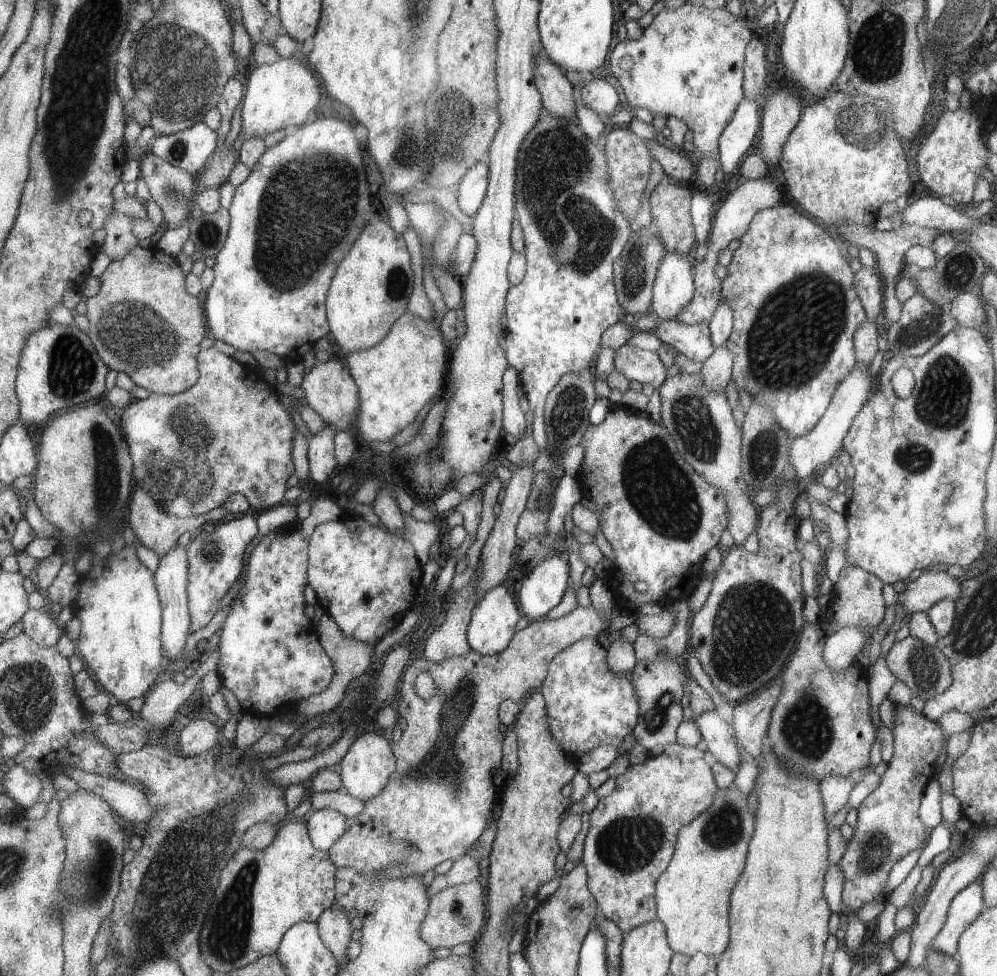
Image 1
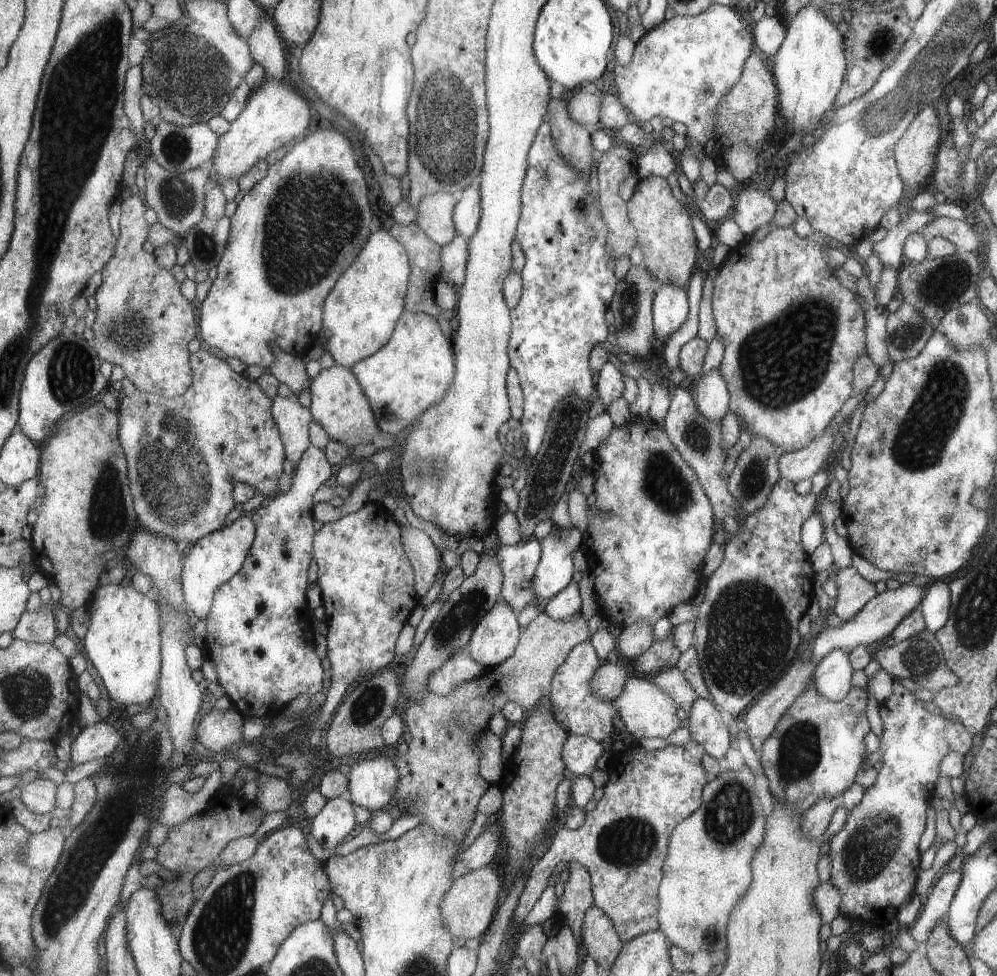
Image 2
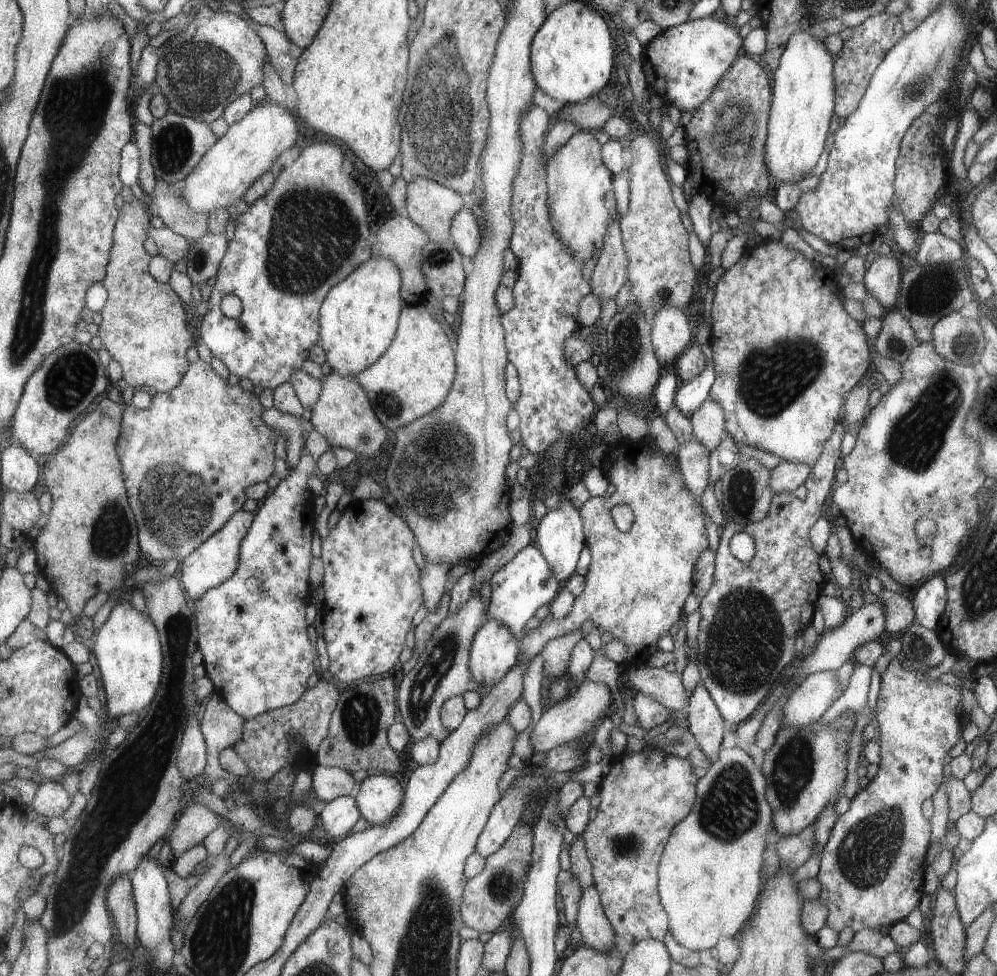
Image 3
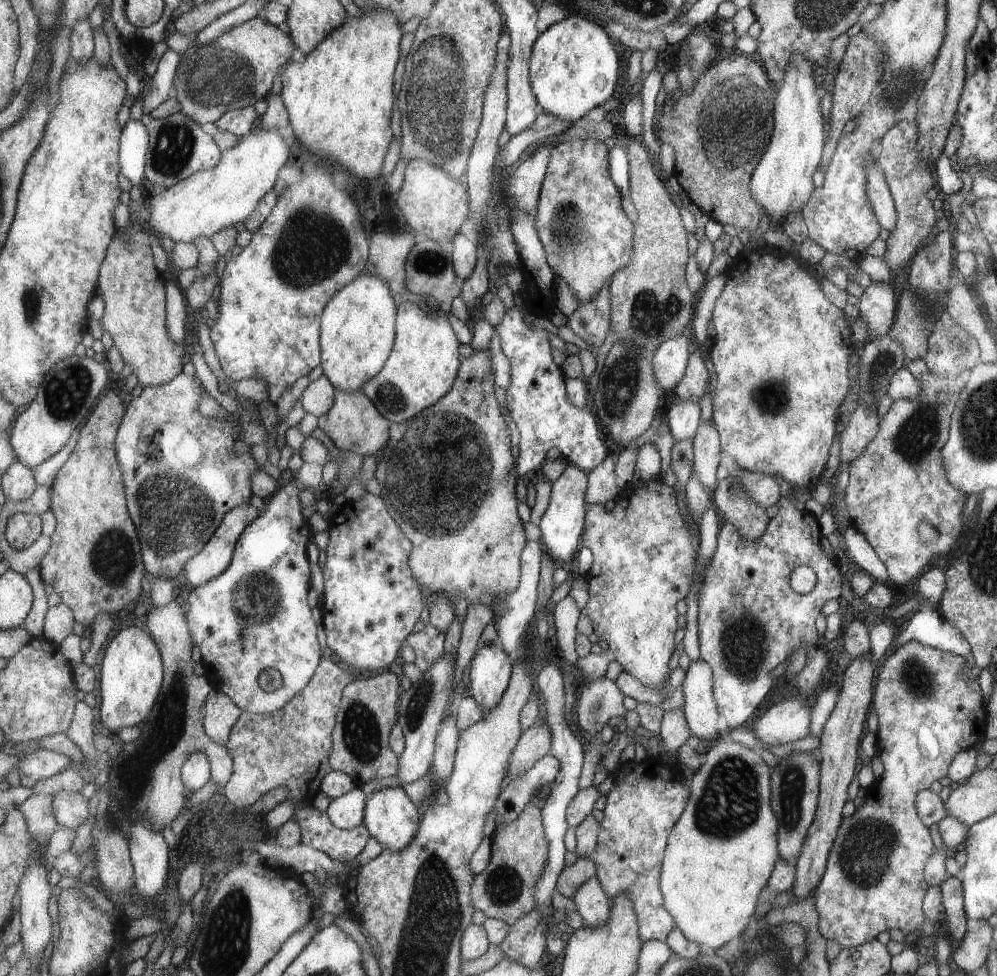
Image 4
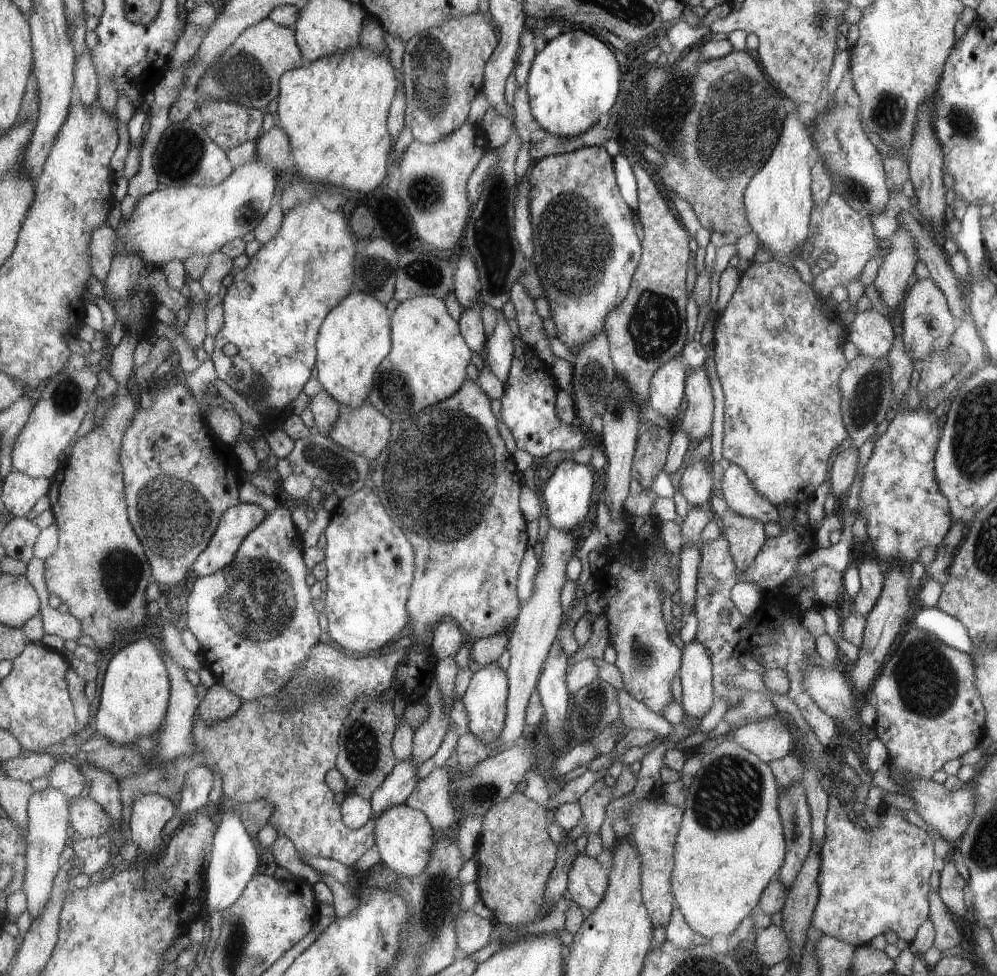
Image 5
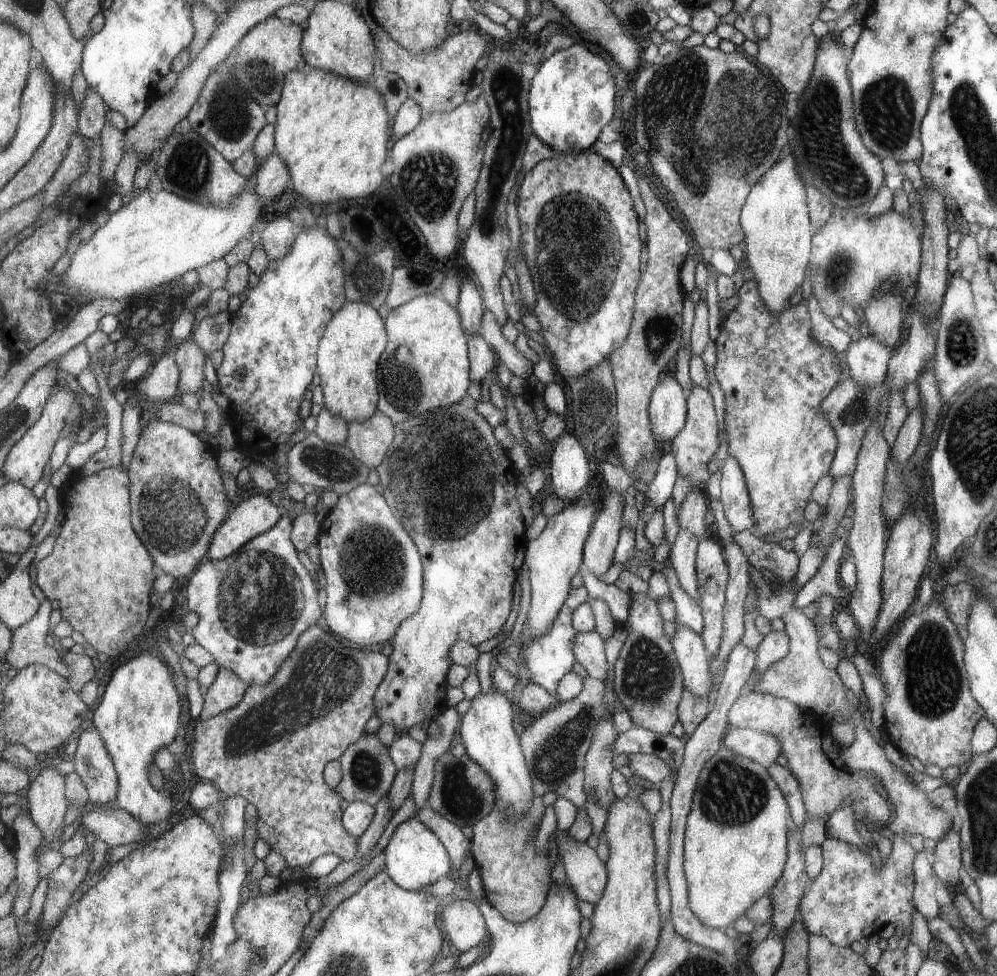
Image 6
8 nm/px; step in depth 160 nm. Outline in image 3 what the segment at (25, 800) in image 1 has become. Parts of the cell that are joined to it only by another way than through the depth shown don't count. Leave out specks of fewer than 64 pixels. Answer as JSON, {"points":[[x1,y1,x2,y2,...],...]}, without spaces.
{"points":[[54,779,42,780,30,801,38,814,49,820,63,816,73,804,73,796,65,790,65,786,61,783,60,780,55,781]]}

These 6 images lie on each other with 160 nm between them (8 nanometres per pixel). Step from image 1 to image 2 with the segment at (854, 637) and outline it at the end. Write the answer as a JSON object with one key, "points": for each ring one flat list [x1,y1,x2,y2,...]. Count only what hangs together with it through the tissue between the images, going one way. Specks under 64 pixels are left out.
{"points":[[833,649,818,662,811,680,820,697,837,702,849,692,854,669,848,654,841,649]]}

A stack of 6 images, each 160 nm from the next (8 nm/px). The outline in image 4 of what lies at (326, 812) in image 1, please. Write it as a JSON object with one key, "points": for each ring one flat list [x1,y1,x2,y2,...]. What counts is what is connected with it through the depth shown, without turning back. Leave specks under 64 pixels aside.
{"points":[[357,787,344,796,333,799,326,810,331,822,341,829,355,829,364,825,369,795]]}

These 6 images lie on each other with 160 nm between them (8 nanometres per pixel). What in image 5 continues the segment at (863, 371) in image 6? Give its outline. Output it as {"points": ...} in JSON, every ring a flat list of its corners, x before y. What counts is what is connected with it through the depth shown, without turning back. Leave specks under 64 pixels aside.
{"points":[[872,308,859,311,847,326,847,340,852,342,863,356,881,358,891,350,893,331,887,320]]}

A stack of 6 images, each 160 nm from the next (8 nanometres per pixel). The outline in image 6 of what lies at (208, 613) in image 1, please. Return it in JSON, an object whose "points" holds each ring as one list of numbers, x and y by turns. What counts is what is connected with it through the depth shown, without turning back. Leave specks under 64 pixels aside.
{"points":[[255,494,248,497,219,526,207,560,221,561,231,557,231,554,242,550,247,542,271,530,284,515,284,511,271,502,270,496]]}

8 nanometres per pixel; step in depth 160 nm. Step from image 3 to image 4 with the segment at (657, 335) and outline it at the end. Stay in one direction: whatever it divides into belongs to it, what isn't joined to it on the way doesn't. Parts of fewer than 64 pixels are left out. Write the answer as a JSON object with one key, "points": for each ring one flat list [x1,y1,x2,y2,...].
{"points":[[679,332,663,340,650,357,654,368,655,382,661,390,674,390,675,384,685,373,689,357,689,339,687,333]]}

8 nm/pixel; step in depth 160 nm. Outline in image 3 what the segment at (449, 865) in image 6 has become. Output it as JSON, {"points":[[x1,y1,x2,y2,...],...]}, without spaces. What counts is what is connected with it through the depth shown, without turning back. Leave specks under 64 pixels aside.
{"points":[[370,772,357,787,354,795,359,811,371,825,387,826,397,816,405,800,405,790,397,779,393,774]]}

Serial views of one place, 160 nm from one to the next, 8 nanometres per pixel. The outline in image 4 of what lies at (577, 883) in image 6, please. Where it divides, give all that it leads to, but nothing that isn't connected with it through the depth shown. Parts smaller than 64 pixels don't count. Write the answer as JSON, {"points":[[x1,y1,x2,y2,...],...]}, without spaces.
{"points":[[595,877,589,878,577,890,573,901,576,904,576,910,585,920,585,927,599,928,599,926,603,926,607,922,611,901,607,900,605,892,603,892]]}

